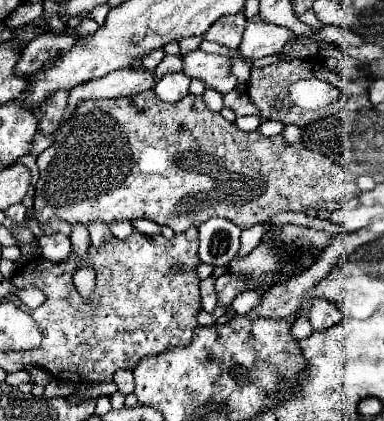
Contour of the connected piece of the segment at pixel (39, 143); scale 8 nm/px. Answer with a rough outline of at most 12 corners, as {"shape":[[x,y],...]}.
{"shape":[[41,132],[33,138],[29,154],[39,156],[53,144],[53,136],[43,136]]}

